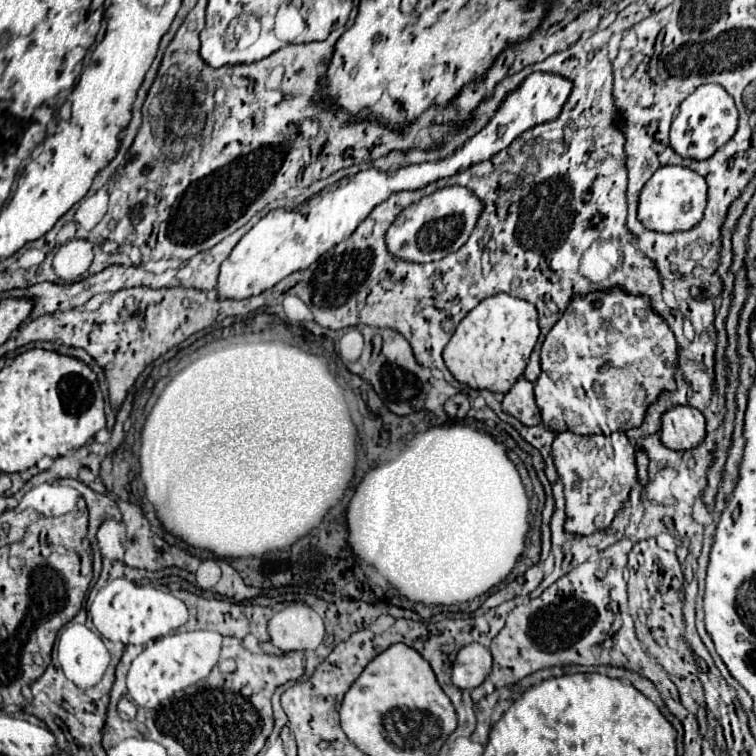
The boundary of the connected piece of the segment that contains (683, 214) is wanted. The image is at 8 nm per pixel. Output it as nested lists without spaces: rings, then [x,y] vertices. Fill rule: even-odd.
[[[681,166],[659,168],[643,186],[639,196],[639,220],[645,228],[657,232],[683,232],[691,230],[703,220],[707,208],[707,182],[703,176]]]

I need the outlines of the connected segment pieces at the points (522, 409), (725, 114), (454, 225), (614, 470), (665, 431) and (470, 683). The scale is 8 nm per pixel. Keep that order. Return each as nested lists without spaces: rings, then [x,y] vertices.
[[[519,378],[513,388],[503,398],[503,412],[517,418],[525,426],[537,426],[541,422],[539,408],[533,396],[533,384],[525,378]]]
[[[717,84],[699,86],[689,98],[683,100],[679,106],[679,114],[673,118],[671,124],[671,148],[681,158],[691,160],[707,160],[715,154],[723,144],[727,144],[733,134],[737,132],[739,114],[733,104],[733,98]]]
[[[449,186],[443,190],[437,190],[419,202],[405,208],[391,228],[387,230],[387,248],[393,256],[409,262],[433,262],[441,260],[447,254],[459,250],[467,238],[471,236],[471,230],[475,228],[479,214],[483,214],[483,202],[475,194],[471,194],[467,188],[461,186]]]
[[[561,432],[553,442],[553,462],[565,488],[565,530],[567,534],[595,534],[611,526],[615,514],[623,510],[629,492],[637,482],[635,448],[625,432],[615,436],[577,436]]]
[[[691,406],[673,408],[663,414],[661,442],[671,450],[691,450],[705,440],[705,418]]]
[[[473,642],[459,650],[457,660],[453,662],[451,678],[457,688],[473,690],[479,684],[483,684],[489,672],[491,672],[491,652],[485,646]]]

